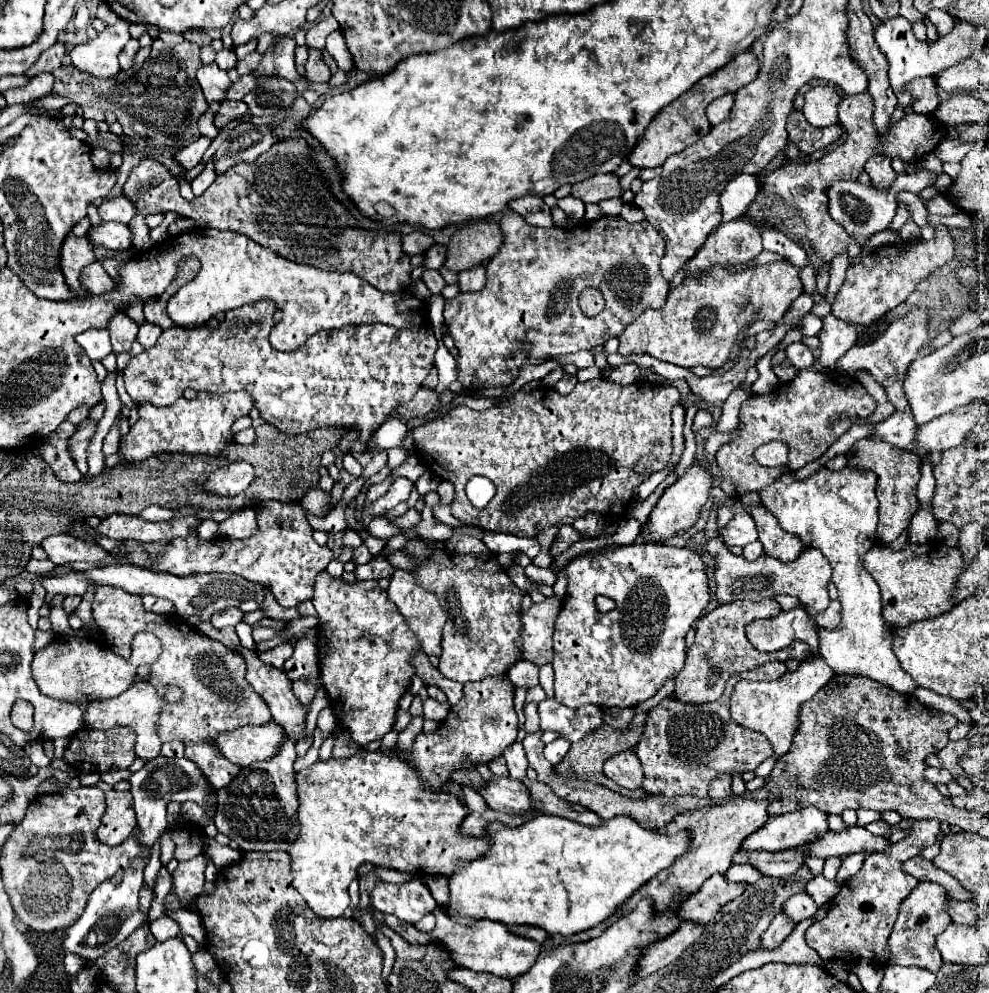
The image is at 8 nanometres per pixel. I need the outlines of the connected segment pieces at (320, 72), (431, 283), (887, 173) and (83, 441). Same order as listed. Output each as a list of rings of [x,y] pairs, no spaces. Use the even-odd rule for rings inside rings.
[[[309,49],[309,59],[305,63],[305,79],[311,83],[329,83],[331,71],[323,63],[323,57],[317,49]]]
[[[425,271],[423,275],[421,275],[421,281],[427,285],[427,289],[433,293],[433,295],[439,295],[441,293],[441,289],[445,287],[445,281],[443,281],[443,277],[441,277],[441,273],[439,271]]]
[[[881,155],[871,157],[865,163],[865,171],[869,173],[871,185],[877,191],[889,191],[891,185],[893,185],[893,181],[895,181],[895,177],[897,177],[897,173],[891,167],[891,159],[889,157],[881,157]]]
[[[81,421],[77,431],[69,439],[69,453],[77,465],[77,469],[85,475],[87,473],[87,447],[91,443],[93,435],[97,431],[97,423],[95,421]]]

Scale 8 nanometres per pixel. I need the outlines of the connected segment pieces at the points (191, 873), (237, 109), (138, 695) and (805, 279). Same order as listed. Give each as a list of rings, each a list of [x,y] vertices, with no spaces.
[[[197,855],[189,861],[179,863],[177,869],[171,873],[175,895],[179,897],[179,903],[185,909],[193,909],[195,899],[203,893],[203,883],[205,883],[203,871],[205,871],[205,857]]]
[[[223,101],[221,111],[215,117],[215,125],[221,129],[225,123],[231,123],[247,113],[248,107],[243,101]]]
[[[147,681],[133,683],[125,693],[105,699],[105,701],[91,701],[83,713],[83,723],[91,729],[111,729],[111,727],[131,727],[137,733],[135,755],[143,761],[153,761],[161,751],[161,739],[157,735],[159,727],[159,713],[165,705],[165,697],[159,697],[155,687]]]
[[[809,263],[803,269],[801,269],[799,276],[804,286],[804,292],[812,294],[815,303],[819,303],[821,296],[817,291],[815,274]]]

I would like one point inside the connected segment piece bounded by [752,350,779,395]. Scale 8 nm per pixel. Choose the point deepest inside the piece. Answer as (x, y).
(767, 381)

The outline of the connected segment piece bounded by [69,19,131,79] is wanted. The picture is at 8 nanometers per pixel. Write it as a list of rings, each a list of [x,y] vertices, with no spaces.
[[[117,21],[115,25],[105,27],[95,39],[77,45],[69,55],[71,63],[93,77],[109,79],[119,73],[119,61],[117,55],[123,49],[123,45],[131,39],[129,37],[129,25],[127,21]]]

